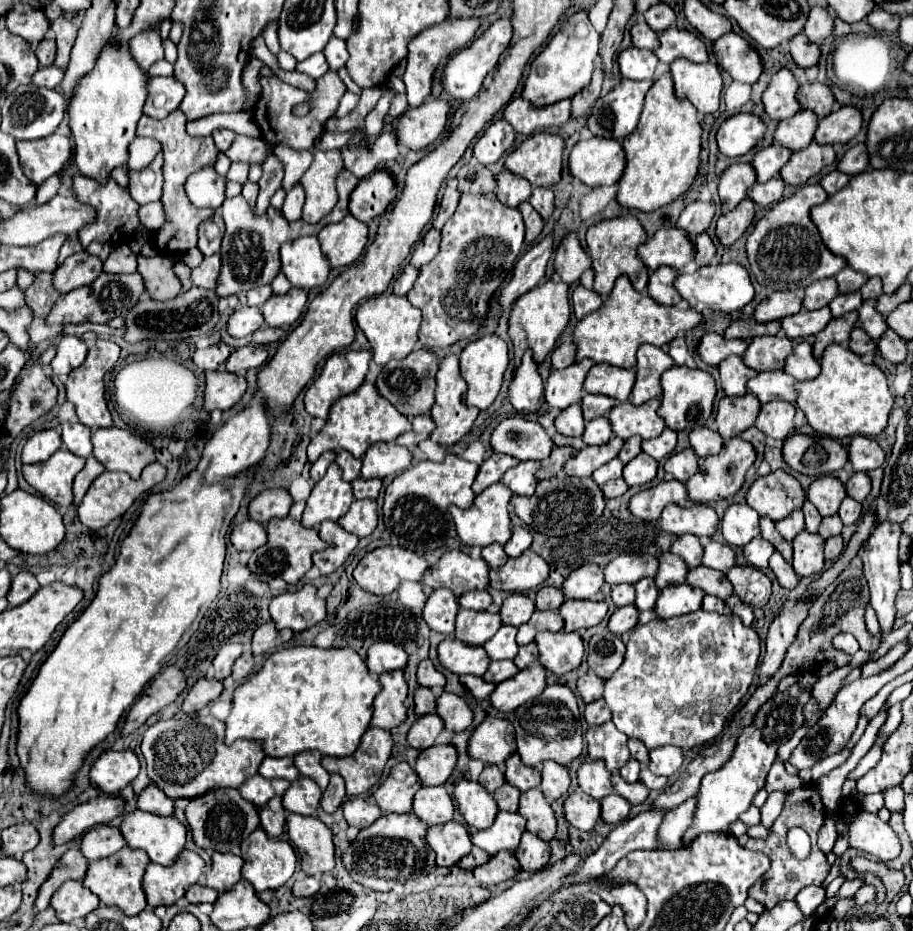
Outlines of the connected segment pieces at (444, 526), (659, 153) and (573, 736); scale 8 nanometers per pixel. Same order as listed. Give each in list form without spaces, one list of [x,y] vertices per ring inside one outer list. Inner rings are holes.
[[[452,453],[442,463],[422,461],[414,467],[408,467],[386,487],[384,497],[384,525],[392,537],[396,537],[398,545],[410,549],[418,555],[426,551],[434,551],[446,545],[446,539],[454,539],[456,527],[452,515],[448,513],[450,505],[472,507],[476,495],[472,491],[472,483],[476,479],[478,465],[464,461]]]
[[[662,73],[660,79],[654,81],[654,87],[646,93],[644,109],[640,115],[640,123],[630,133],[624,141],[622,147],[626,151],[626,169],[620,179],[620,189],[616,193],[616,199],[620,205],[630,207],[630,209],[640,209],[640,211],[656,211],[658,207],[678,199],[694,181],[698,173],[698,163],[700,163],[700,151],[702,151],[702,125],[698,121],[698,115],[692,107],[690,101],[678,99],[674,95],[674,81],[670,79],[670,73]]]
[[[548,685],[536,699],[518,707],[516,713],[514,713],[514,729],[516,729],[518,753],[520,753],[520,759],[522,759],[524,765],[530,765],[530,767],[538,765],[540,767],[544,761],[556,761],[556,763],[568,767],[582,753],[580,711],[578,711],[578,705],[576,705],[576,695],[566,685]]]

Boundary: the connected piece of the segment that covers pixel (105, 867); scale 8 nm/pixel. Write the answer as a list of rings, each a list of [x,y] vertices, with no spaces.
[[[122,847],[118,853],[114,853],[110,857],[90,861],[82,883],[92,893],[96,893],[104,905],[114,905],[114,907],[122,909],[126,915],[138,915],[140,911],[146,909],[146,897],[142,891],[142,875],[144,875],[148,863],[150,863],[150,857],[144,851]]]

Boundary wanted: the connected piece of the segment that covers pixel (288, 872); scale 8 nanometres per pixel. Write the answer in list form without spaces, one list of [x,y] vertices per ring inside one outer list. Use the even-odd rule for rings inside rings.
[[[258,827],[254,833],[250,833],[248,839],[244,839],[240,849],[242,849],[242,859],[246,861],[242,867],[242,875],[244,875],[244,879],[248,879],[254,885],[254,889],[258,893],[262,893],[264,889],[282,887],[296,869],[296,853],[294,853],[292,845],[282,839],[268,837],[266,831],[262,831],[262,827]]]

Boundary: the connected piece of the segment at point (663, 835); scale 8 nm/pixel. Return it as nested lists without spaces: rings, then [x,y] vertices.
[[[688,799],[686,803],[674,807],[664,817],[658,829],[658,849],[678,851],[682,847],[682,835],[692,823],[692,813],[696,807],[696,799]]]

